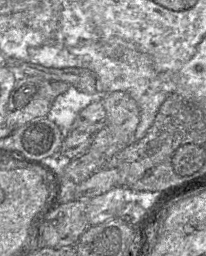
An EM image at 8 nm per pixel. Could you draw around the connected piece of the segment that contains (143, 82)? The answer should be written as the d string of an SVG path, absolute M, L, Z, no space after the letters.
M119 37L80 43L78 46L69 47L69 52L83 57L85 62L89 62L87 69L96 76L98 95L122 91L136 101L139 107L140 121L135 131L134 142L142 139L151 127L166 97L174 92L174 82L168 75L159 73L154 69L149 55L138 51L132 44L128 44L127 41Z

